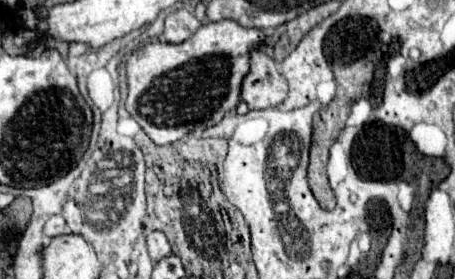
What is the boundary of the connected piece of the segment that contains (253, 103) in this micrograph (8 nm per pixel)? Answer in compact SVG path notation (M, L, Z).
M249 50L251 68L241 82L241 98L251 110L263 110L281 104L287 98L287 80L279 72L275 60L271 60L263 50Z

